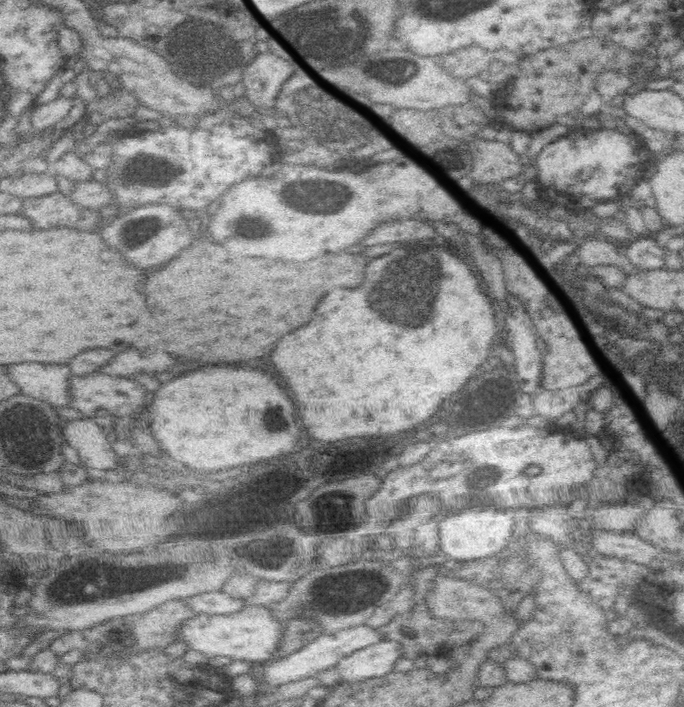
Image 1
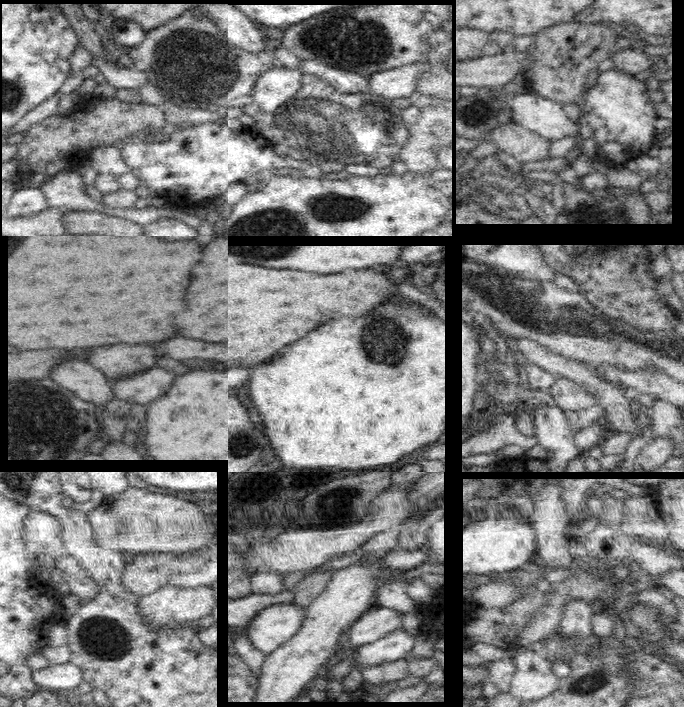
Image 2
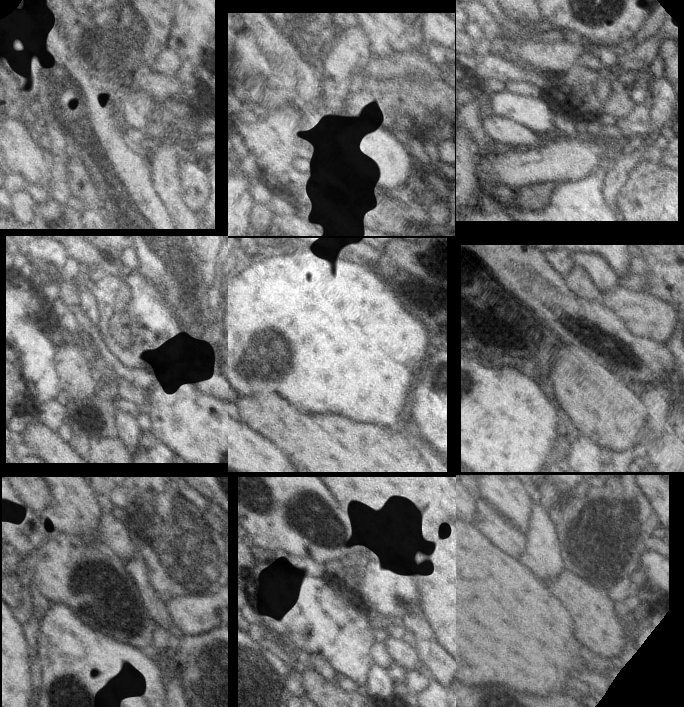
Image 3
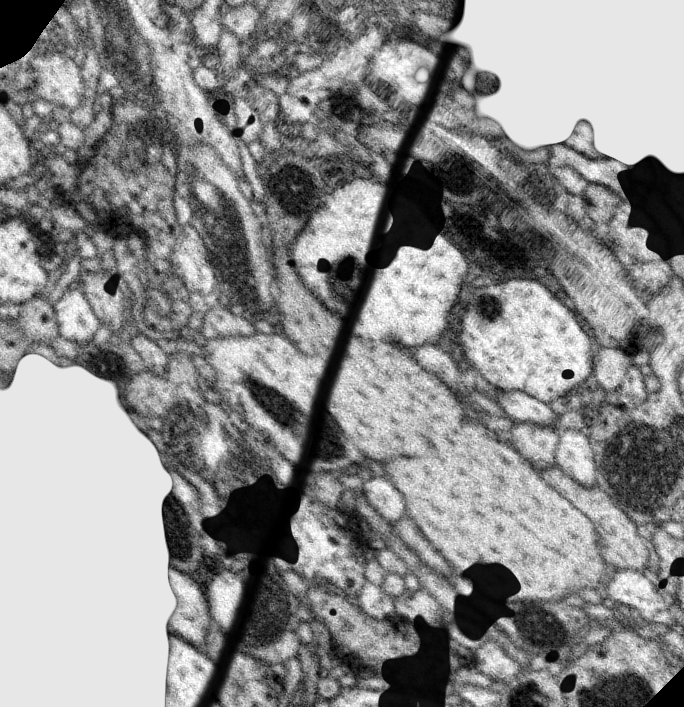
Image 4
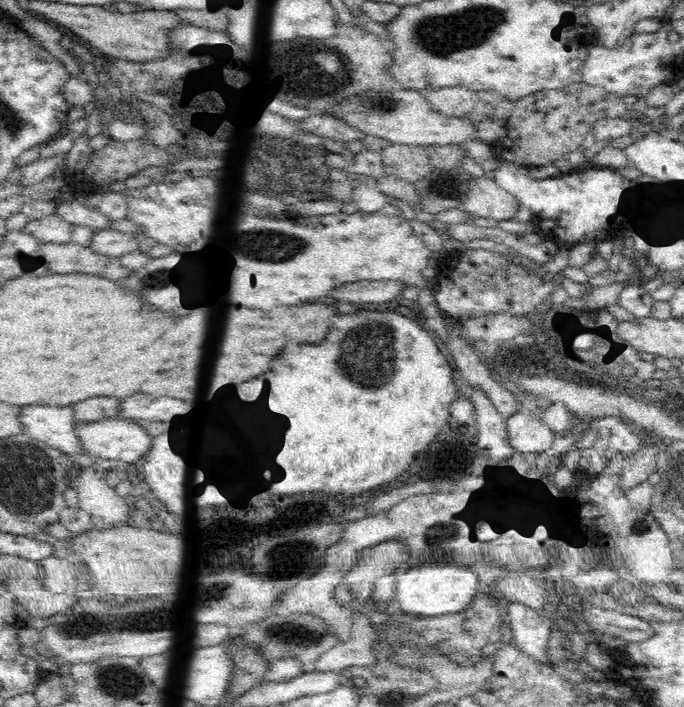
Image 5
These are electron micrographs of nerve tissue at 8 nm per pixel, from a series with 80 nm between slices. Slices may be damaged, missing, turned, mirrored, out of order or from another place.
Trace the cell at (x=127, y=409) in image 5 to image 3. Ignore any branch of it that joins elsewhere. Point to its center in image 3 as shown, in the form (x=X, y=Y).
(x=456, y=495)

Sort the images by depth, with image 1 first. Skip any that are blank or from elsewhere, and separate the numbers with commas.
1, 5, 3, 2, 4

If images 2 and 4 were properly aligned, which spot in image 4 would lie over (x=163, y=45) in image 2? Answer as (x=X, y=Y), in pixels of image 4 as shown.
(x=260, y=645)

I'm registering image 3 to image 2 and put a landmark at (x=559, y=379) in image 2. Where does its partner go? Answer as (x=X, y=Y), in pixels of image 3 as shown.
(x=188, y=200)

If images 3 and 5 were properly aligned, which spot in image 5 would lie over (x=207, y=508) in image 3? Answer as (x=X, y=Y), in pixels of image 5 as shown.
(x=295, y=208)

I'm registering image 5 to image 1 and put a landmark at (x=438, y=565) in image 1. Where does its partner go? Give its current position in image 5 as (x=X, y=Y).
(x=388, y=618)

